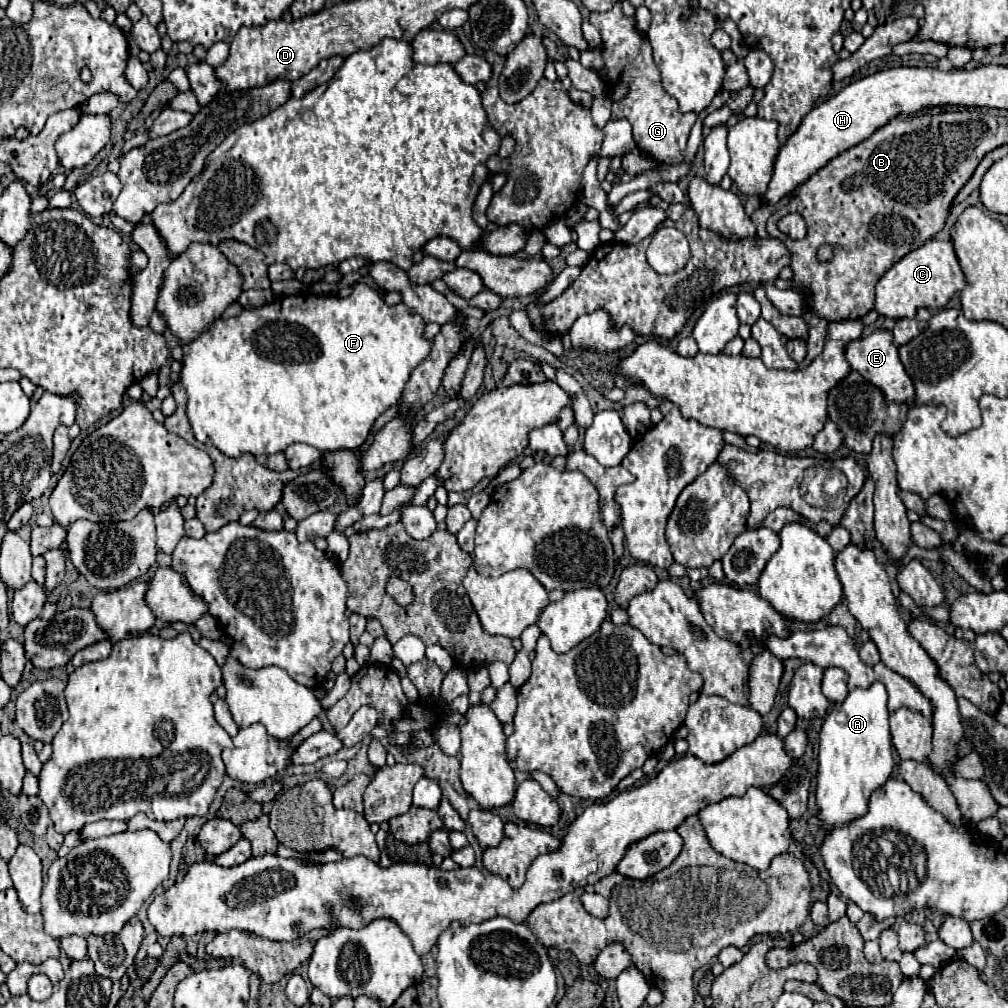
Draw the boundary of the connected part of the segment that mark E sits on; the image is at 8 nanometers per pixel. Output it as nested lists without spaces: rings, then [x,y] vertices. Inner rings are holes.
[[[876,330],[866,338],[854,340],[846,346],[846,360],[848,364],[858,370],[868,382],[872,382],[874,386],[878,386],[884,394],[888,402],[900,402],[900,404],[908,404],[914,406],[914,384],[910,380],[910,376],[906,374],[900,358],[898,358],[898,348],[892,342],[892,332],[888,330]]]

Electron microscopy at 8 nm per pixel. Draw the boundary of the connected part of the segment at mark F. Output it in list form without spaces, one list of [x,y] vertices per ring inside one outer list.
[[[358,282],[352,286],[352,294],[346,298],[336,298],[336,296],[286,296],[286,298],[276,298],[262,308],[244,308],[238,316],[228,318],[228,320],[216,320],[214,328],[204,330],[196,340],[184,344],[184,360],[182,360],[182,372],[180,372],[180,382],[188,394],[188,406],[186,406],[186,416],[192,424],[194,438],[202,444],[216,446],[222,454],[230,458],[238,458],[242,454],[276,454],[284,452],[288,446],[296,442],[310,444],[318,448],[320,452],[334,452],[334,450],[356,450],[366,438],[376,422],[376,418],[390,408],[400,396],[402,390],[412,374],[412,370],[428,356],[430,352],[430,340],[422,338],[424,332],[424,320],[416,314],[410,314],[404,304],[398,306],[388,306],[378,290],[372,286]]]

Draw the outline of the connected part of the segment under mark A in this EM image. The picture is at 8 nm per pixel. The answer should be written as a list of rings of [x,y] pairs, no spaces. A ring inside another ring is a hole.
[[[882,682],[870,688],[854,688],[824,720],[818,752],[818,816],[826,828],[846,824],[866,814],[872,790],[886,784],[892,774],[892,738],[888,722],[888,694]]]

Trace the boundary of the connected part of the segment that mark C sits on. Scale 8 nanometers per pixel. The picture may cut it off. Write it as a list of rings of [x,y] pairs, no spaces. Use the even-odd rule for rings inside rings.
[[[928,240],[918,250],[906,254],[896,262],[876,284],[874,310],[886,318],[914,318],[918,308],[944,308],[948,300],[960,292],[966,284],[960,262],[956,258],[952,242]]]

